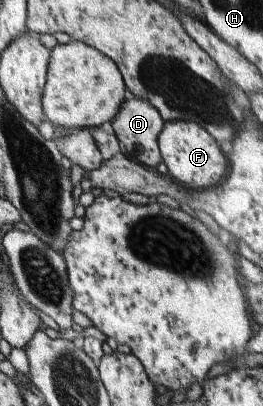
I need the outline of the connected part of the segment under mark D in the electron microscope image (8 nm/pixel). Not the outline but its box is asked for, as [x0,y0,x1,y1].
[111,97,165,167]

